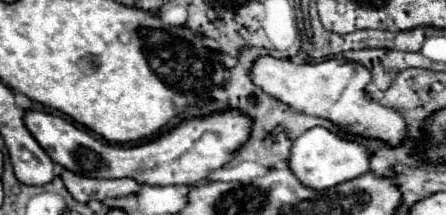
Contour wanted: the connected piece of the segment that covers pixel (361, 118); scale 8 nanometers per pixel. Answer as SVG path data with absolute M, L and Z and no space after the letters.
M259 57L251 69L251 77L253 83L271 97L299 109L305 115L329 119L347 137L379 139L389 147L399 147L407 139L409 129L403 113L393 107L385 107L367 95L365 87L371 83L371 71L367 71L367 67L361 63L329 59L321 63L297 65L293 61L281 61L275 57Z

